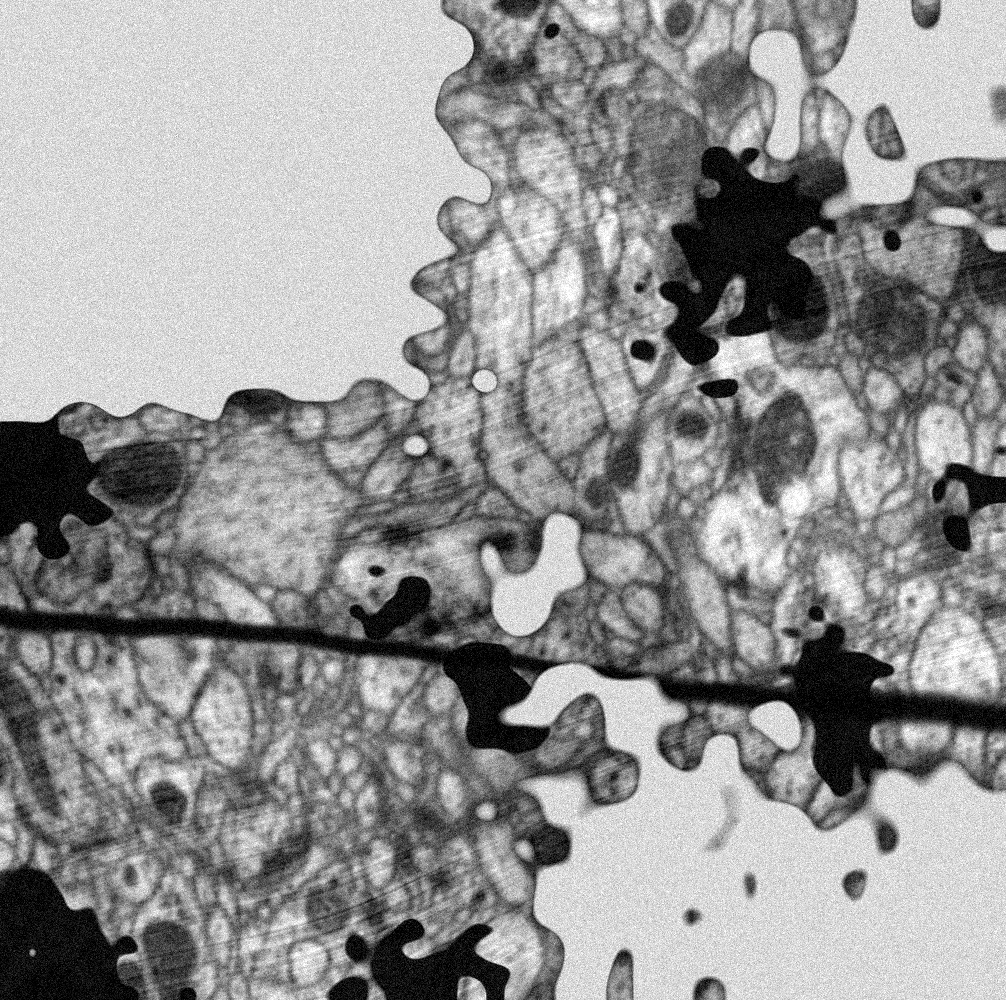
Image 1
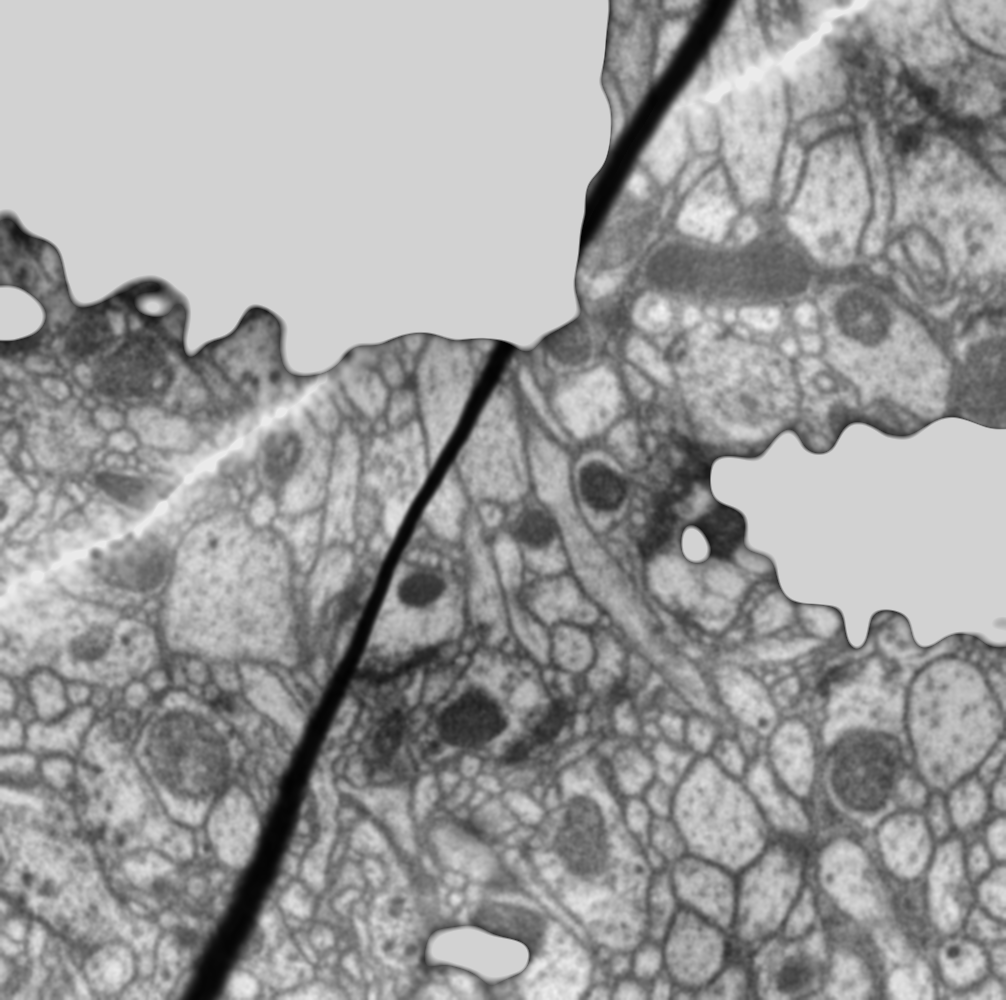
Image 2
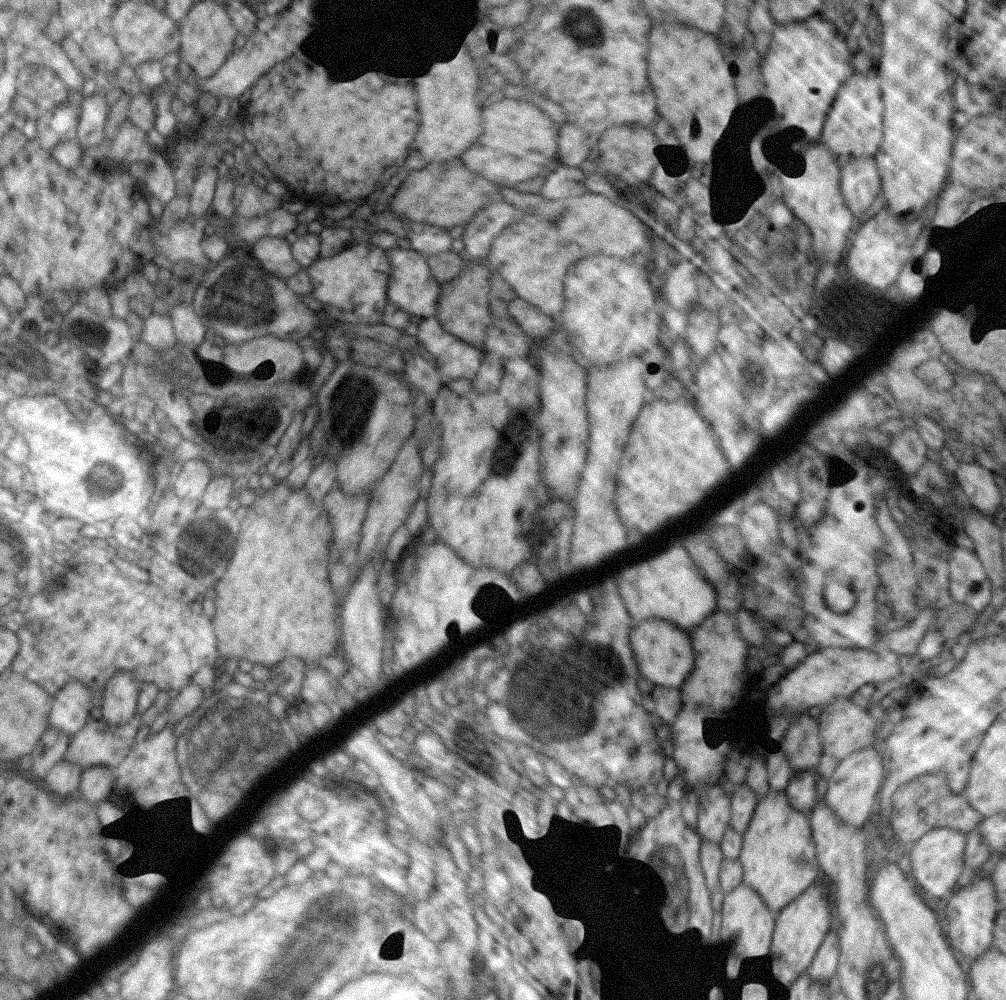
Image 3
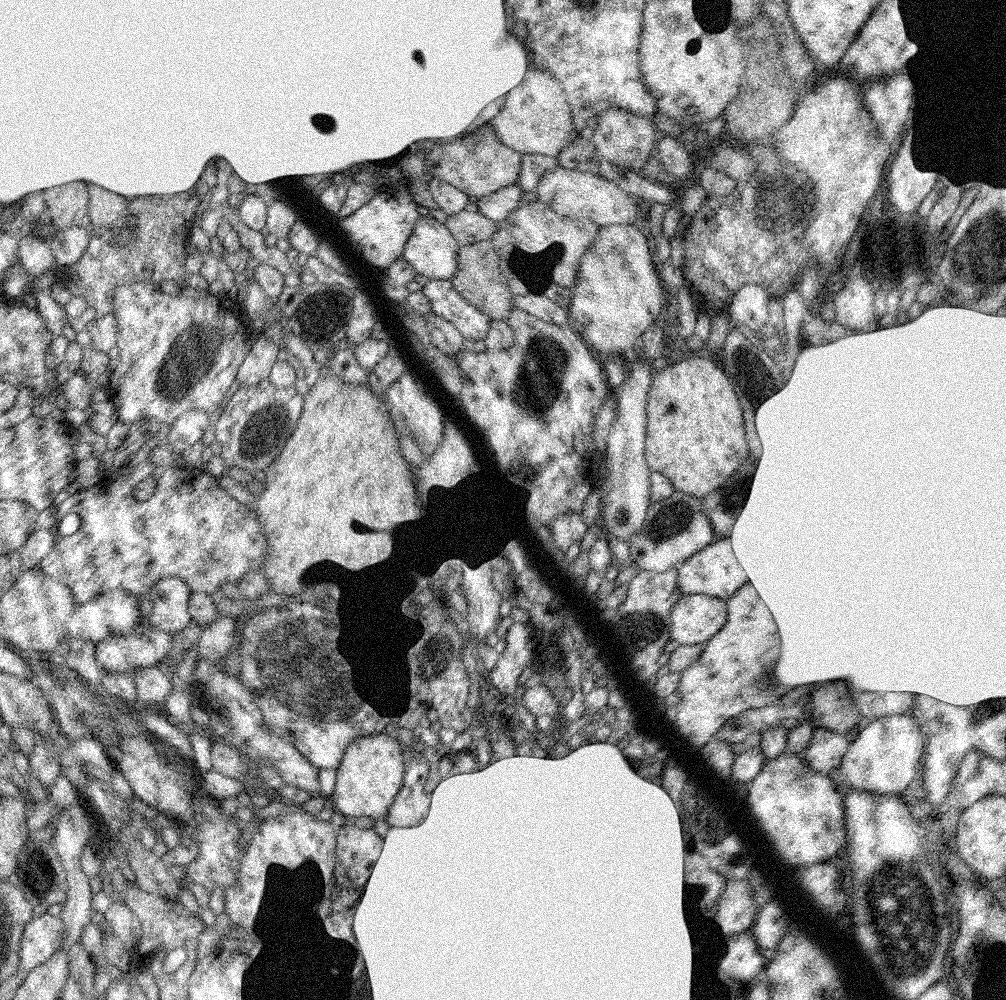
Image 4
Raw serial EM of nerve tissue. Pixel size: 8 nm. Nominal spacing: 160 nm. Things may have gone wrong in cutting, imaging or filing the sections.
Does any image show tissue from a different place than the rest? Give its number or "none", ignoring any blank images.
none

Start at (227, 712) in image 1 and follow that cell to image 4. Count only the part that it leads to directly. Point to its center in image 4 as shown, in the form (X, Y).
(370, 780)

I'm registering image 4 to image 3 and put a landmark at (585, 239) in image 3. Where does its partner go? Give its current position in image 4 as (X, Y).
(589, 208)

